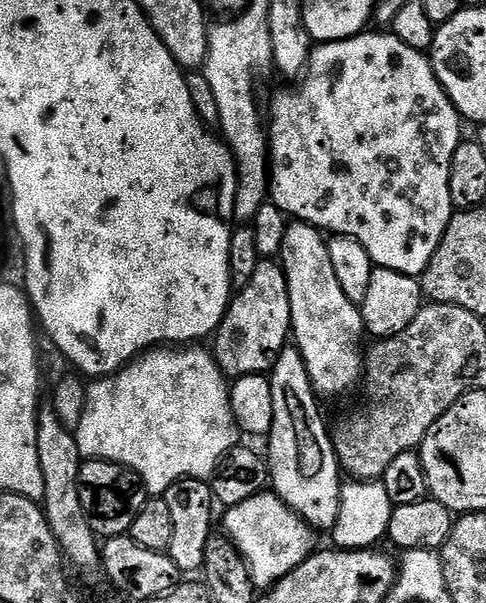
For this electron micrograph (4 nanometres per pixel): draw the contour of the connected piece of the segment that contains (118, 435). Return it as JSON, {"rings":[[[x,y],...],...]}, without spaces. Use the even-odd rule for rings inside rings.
{"rings":[[[156,346],[144,352],[142,356],[132,360],[131,363],[126,364],[115,375],[96,379],[88,387],[85,414],[81,414],[81,422],[73,429],[75,441],[84,458],[108,460],[109,462],[124,464],[125,467],[133,469],[142,478],[144,486],[147,487],[148,497],[162,498],[169,490],[169,486],[173,486],[173,482],[178,480],[210,481],[221,462],[221,458],[225,458],[225,454],[229,449],[236,447],[240,443],[241,431],[238,425],[235,424],[233,410],[230,408],[230,400],[231,390],[228,377],[224,376],[217,366],[214,355],[208,349],[206,352],[203,346]]]}

